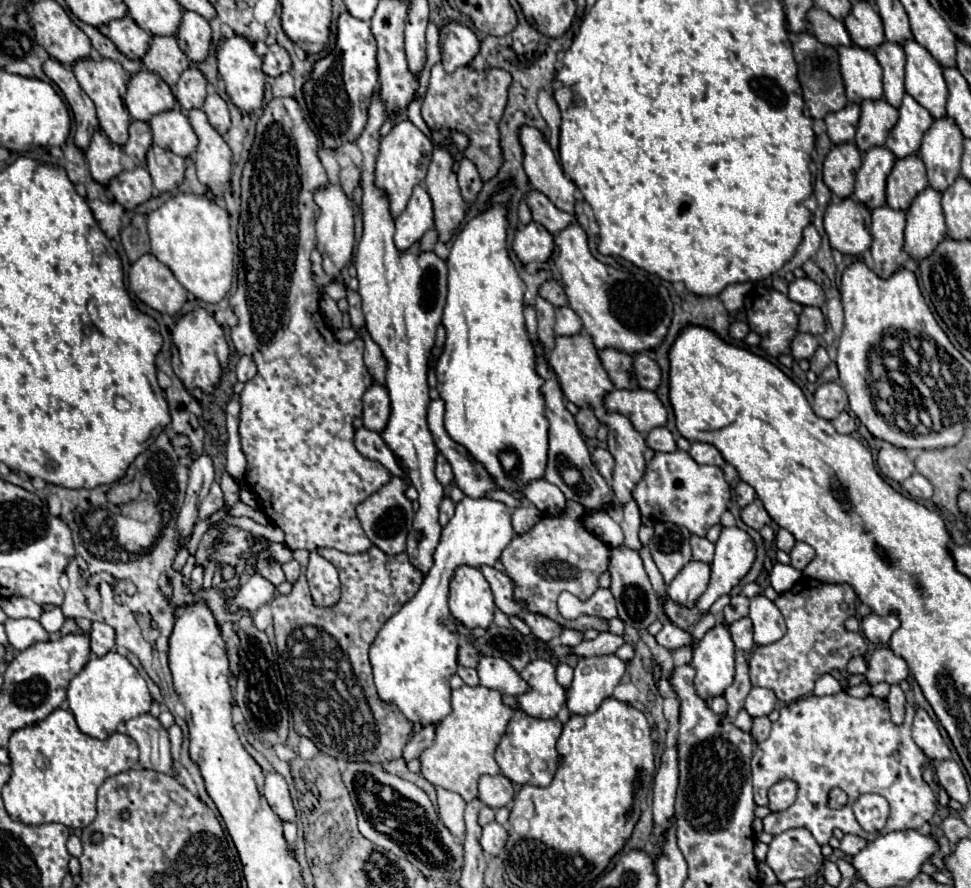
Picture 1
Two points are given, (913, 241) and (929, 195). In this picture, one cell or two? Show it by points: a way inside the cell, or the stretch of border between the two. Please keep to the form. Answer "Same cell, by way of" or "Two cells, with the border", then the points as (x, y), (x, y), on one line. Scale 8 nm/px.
Same cell, by way of (919, 226)

